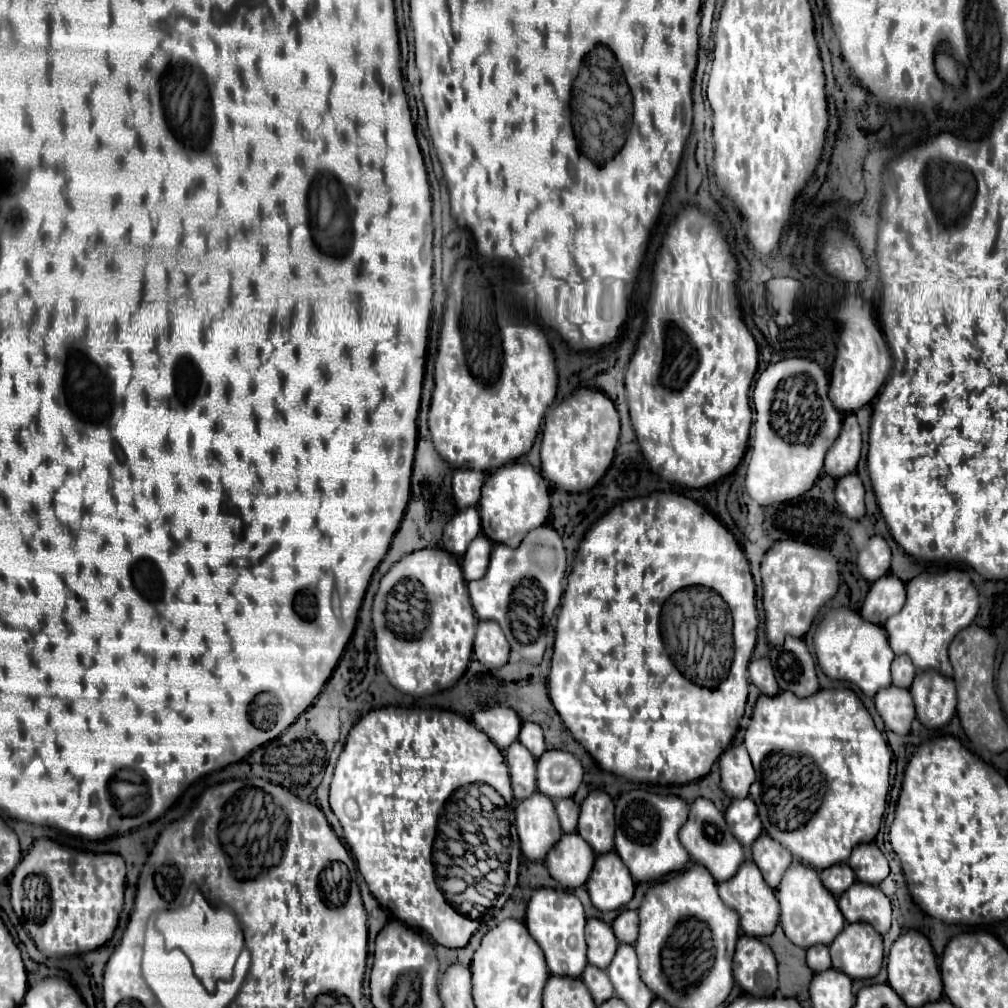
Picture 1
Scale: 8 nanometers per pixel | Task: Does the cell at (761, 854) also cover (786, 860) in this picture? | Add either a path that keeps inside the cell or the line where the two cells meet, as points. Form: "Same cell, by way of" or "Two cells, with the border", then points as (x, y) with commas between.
Same cell, by way of (777, 860)

